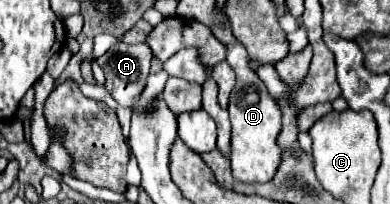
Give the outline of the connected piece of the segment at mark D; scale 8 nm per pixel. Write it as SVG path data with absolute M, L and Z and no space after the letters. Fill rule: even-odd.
M230 27L224 31L212 29L212 33L226 43L228 57L226 61L236 71L236 87L230 93L230 123L232 123L232 139L230 139L230 163L232 175L244 183L266 183L274 177L280 165L280 149L276 145L276 137L280 133L280 109L278 103L270 97L266 85L258 79L258 75L248 65L246 49L234 39Z

